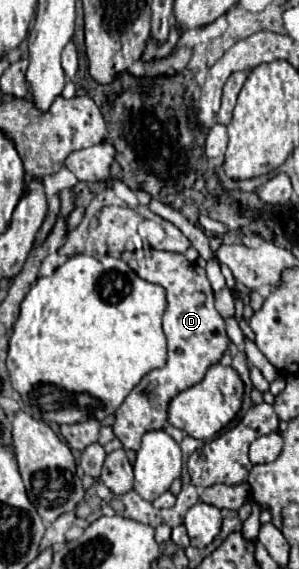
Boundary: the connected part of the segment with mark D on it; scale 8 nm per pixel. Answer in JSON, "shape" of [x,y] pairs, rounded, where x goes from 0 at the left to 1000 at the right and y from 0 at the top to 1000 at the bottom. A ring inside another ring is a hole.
{"shape":[[[465,439],[445,443],[425,464],[478,492],[538,499],[559,510],[559,548],[545,555],[545,583],[565,605],[565,633],[545,647],[485,657],[478,668],[445,682],[445,689],[385,724],[385,766],[405,773],[411,787],[458,794],[485,759],[538,756],[559,745],[559,717],[565,707],[592,696],[592,689],[612,689],[645,675],[672,671],[692,647],[739,633],[773,598],[753,583],[753,562],[712,538],[712,510],[686,478],[672,471],[652,471],[652,464],[625,460],[612,446]]]}

